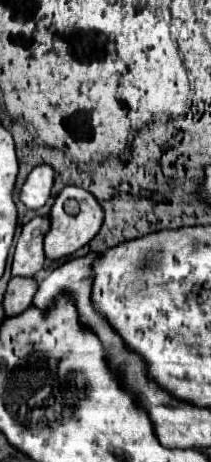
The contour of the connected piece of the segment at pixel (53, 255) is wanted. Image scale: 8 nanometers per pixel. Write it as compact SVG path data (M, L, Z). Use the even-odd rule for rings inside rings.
M67 186L55 198L55 204L49 212L49 220L51 220L51 226L49 226L49 232L45 236L45 256L47 256L49 262L57 262L57 260L63 260L63 258L71 256L73 252L77 252L85 244L89 244L89 240L99 232L99 228L103 224L103 210L97 204L97 200L93 198L93 194L89 194L87 190ZM69 200L77 202L77 212L75 214L67 212L67 202Z

